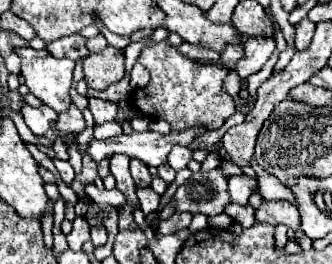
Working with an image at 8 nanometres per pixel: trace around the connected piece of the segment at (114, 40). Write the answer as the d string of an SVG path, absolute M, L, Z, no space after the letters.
M94 22L94 24L96 24L96 26L100 28L100 30L102 30L102 34L106 36L106 40L108 40L108 44L110 44L110 46L114 46L114 48L120 48L120 50L124 50L124 48L126 48L126 46L128 46L131 43L125 42L123 37L119 35L112 34L110 30L104 30L104 28L100 26L100 22Z

